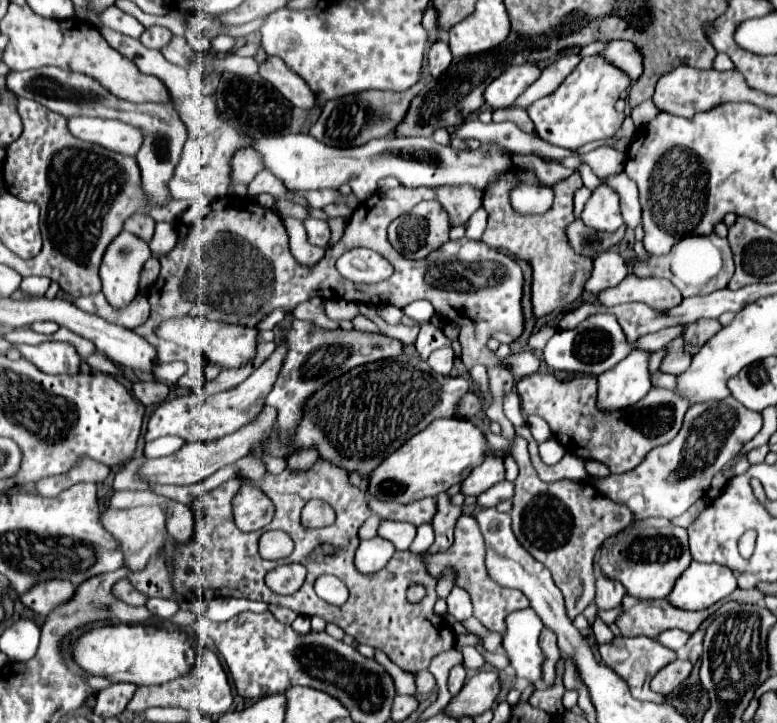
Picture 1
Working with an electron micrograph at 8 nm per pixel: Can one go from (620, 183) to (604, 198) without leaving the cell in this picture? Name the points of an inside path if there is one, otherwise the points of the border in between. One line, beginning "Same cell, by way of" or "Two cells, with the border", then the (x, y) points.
Two cells, with the border (603, 183), (611, 187), (619, 196), (621, 215), (625, 225)

